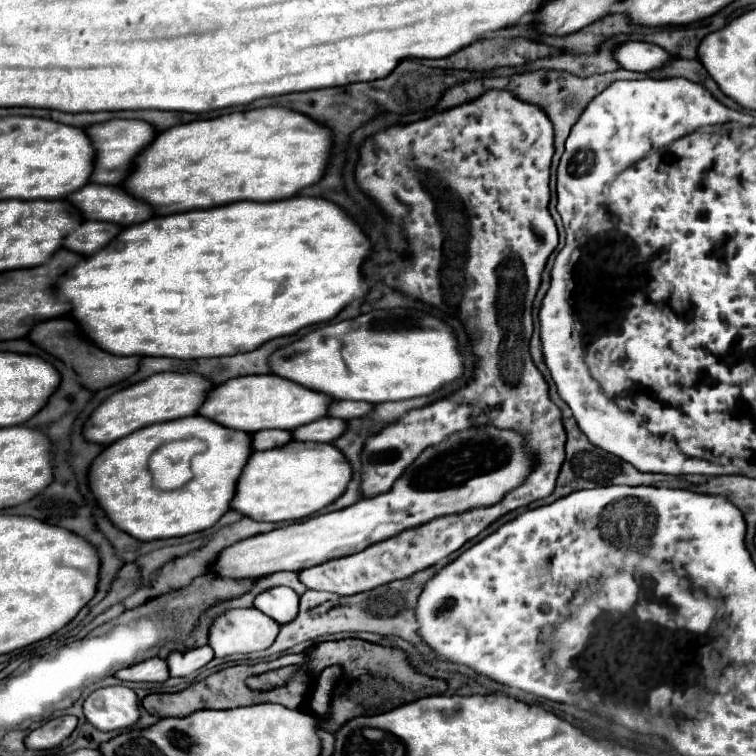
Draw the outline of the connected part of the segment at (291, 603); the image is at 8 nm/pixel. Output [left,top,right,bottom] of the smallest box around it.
[254,587,298,625]

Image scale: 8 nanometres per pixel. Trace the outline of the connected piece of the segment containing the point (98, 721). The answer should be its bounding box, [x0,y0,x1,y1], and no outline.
[84,685,138,731]

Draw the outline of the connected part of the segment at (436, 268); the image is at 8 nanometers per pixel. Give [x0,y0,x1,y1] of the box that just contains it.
[300,89,566,595]

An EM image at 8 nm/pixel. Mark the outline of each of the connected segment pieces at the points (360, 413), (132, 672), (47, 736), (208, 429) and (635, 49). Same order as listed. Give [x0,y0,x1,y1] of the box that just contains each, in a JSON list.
[[328,401,374,419],[116,657,170,681],[24,715,78,749],[90,415,254,541],[614,41,672,73]]

